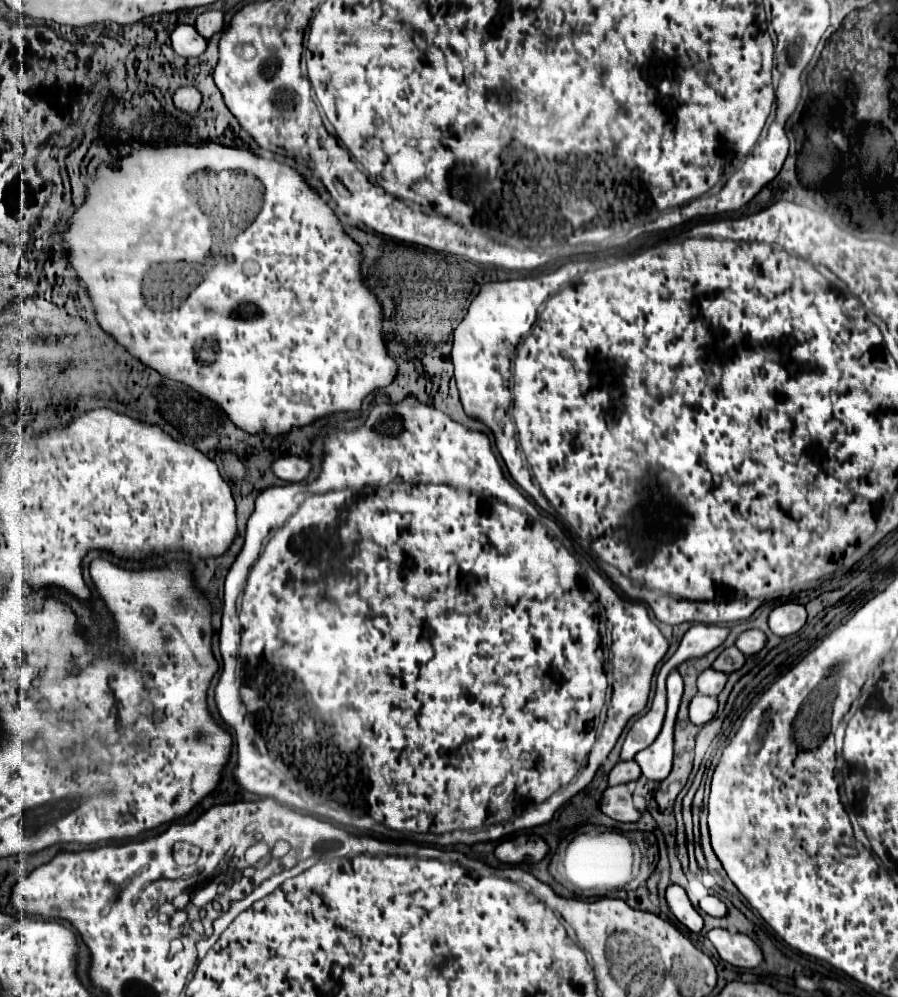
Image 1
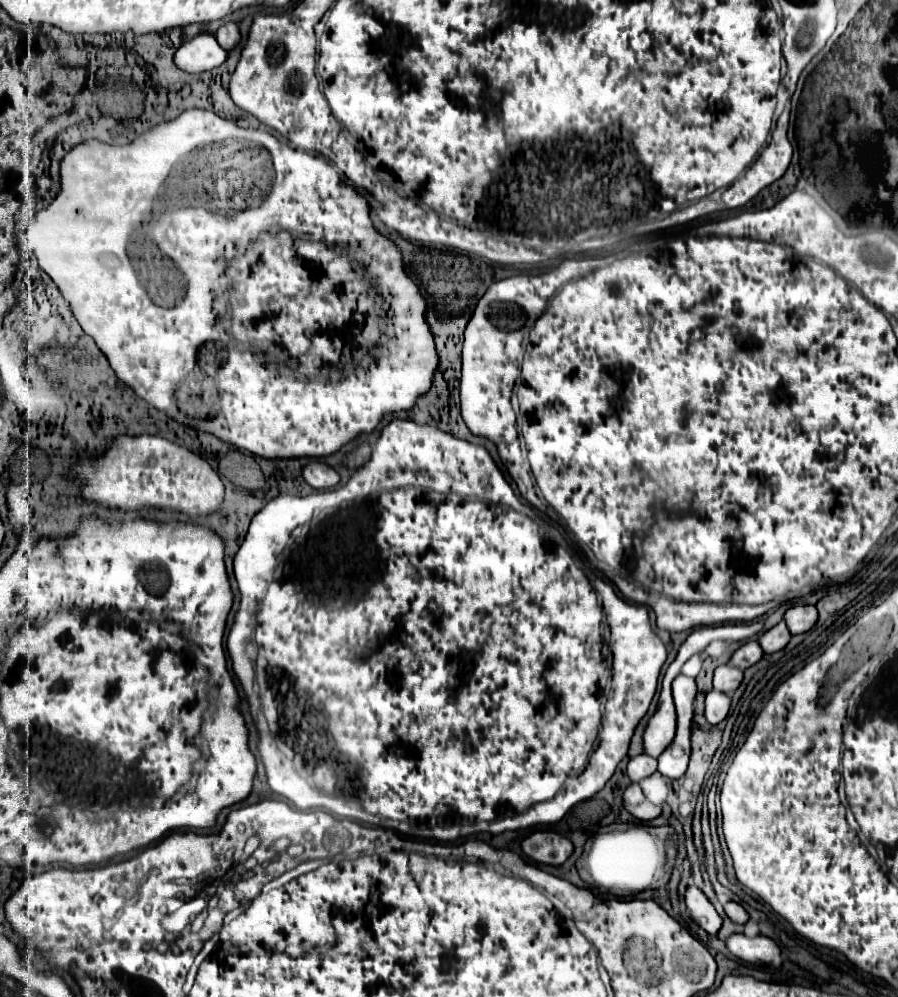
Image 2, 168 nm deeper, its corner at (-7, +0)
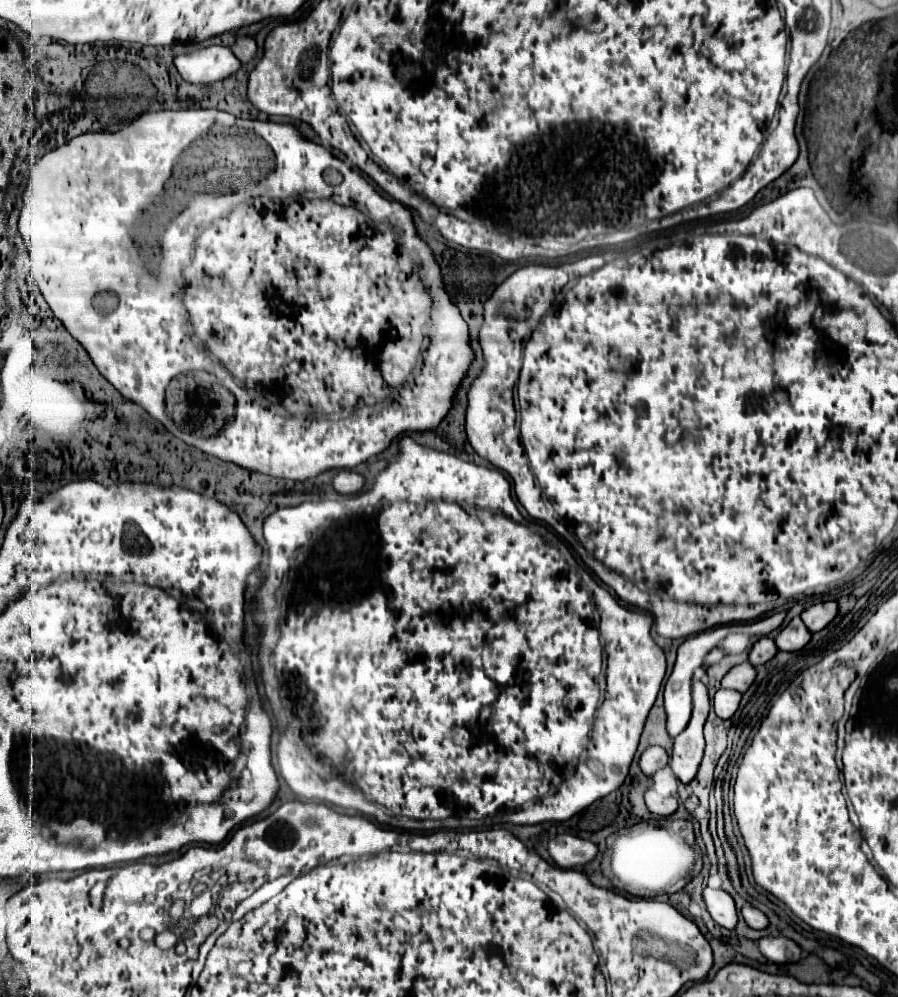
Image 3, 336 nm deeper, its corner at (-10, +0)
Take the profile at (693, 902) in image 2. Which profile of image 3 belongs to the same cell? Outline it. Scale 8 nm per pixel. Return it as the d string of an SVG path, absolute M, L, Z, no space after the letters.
M704 890L704 902L708 906L708 912L712 914L712 920L728 930L734 930L738 924L738 912L734 898L726 890Z

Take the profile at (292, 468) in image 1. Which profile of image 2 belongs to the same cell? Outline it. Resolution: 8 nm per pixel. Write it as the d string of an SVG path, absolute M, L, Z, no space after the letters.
M309 462L303 466L301 474L303 474L303 480L313 488L327 490L339 484L339 474L325 462Z

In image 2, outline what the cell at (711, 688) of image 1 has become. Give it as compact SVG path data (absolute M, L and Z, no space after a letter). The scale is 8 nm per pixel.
M725 664L725 666L719 666L715 670L713 688L719 690L719 692L723 692L723 694L729 694L731 696L739 688L741 680L743 680L743 672L739 668L733 668L733 666Z

